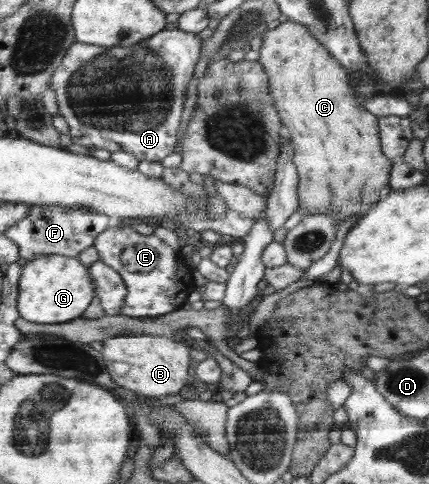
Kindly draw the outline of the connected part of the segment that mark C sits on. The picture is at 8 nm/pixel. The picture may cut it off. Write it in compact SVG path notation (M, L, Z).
M287 20L276 28L266 30L262 33L262 47L259 49L258 62L263 65L264 72L270 75L268 85L270 85L271 95L276 93L276 105L280 105L280 117L284 117L284 127L292 135L292 145L294 146L294 155L292 163L296 166L298 172L298 206L306 209L307 215L315 213L324 213L327 217L336 220L336 225L341 224L345 219L356 215L357 219L362 218L368 210L378 201L378 195L382 187L388 185L388 175L390 175L390 158L383 153L382 139L378 139L378 123L376 123L376 114L371 111L364 111L358 99L354 97L354 91L350 87L350 81L346 77L344 66L340 67L340 62L324 47L324 45L310 32L304 24L294 20Z

